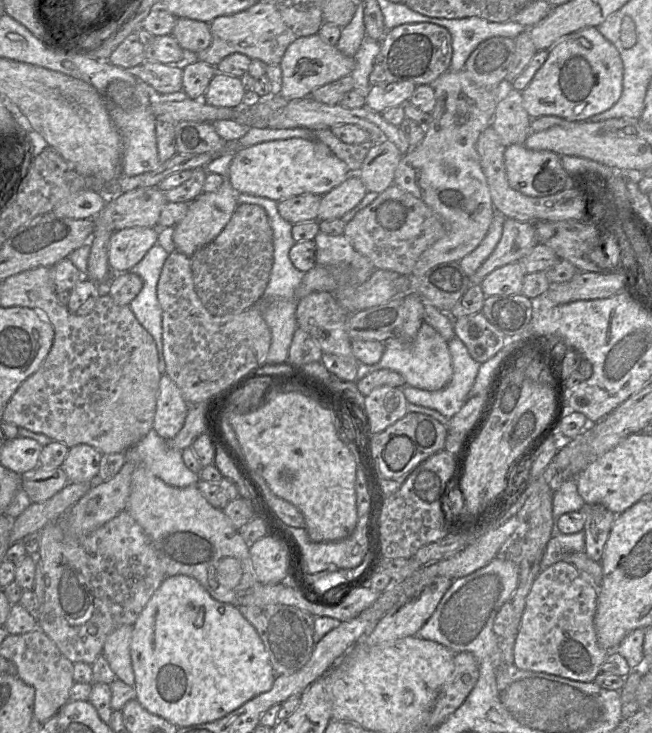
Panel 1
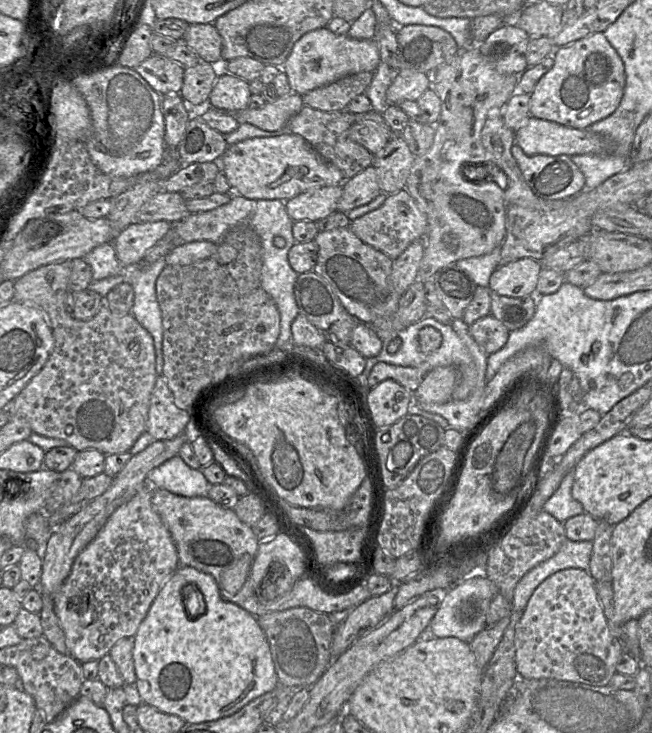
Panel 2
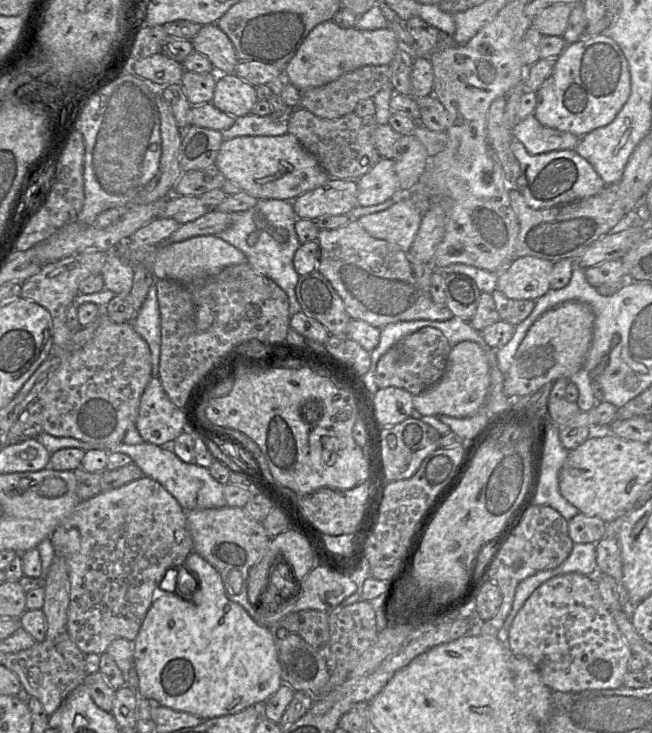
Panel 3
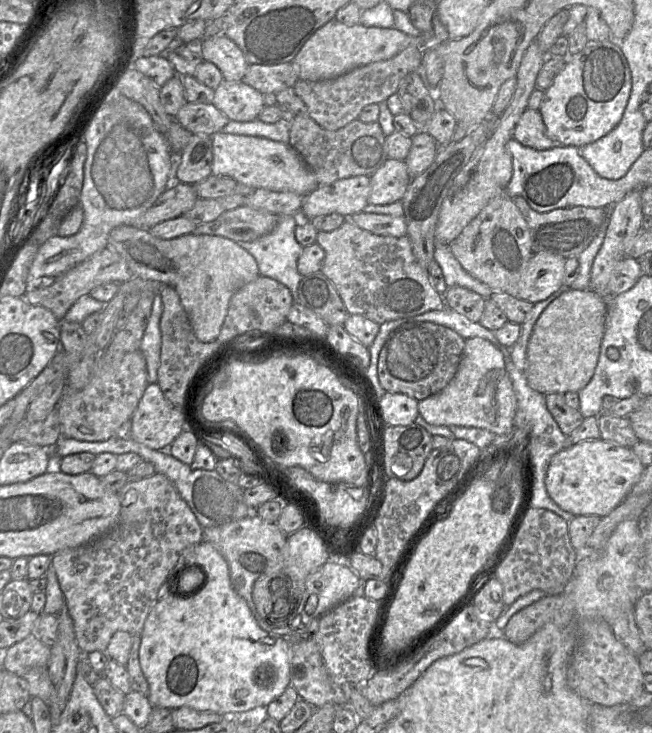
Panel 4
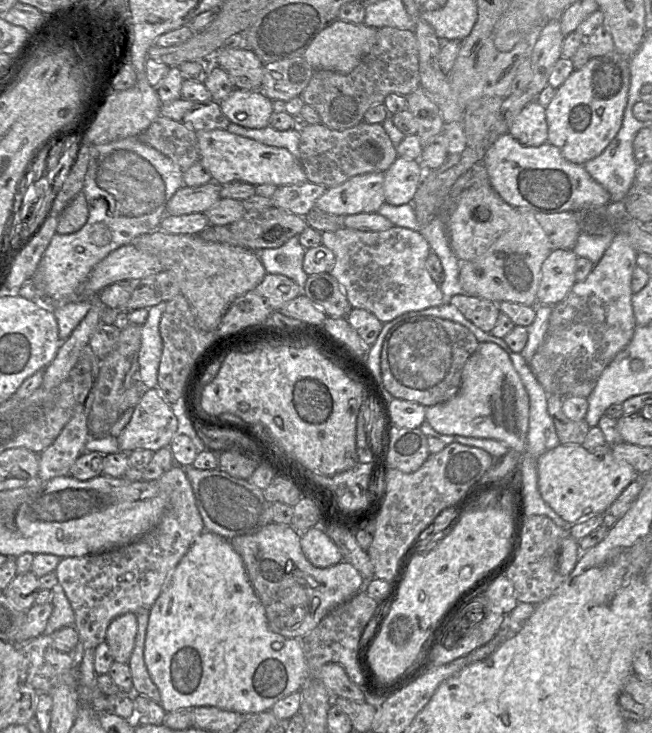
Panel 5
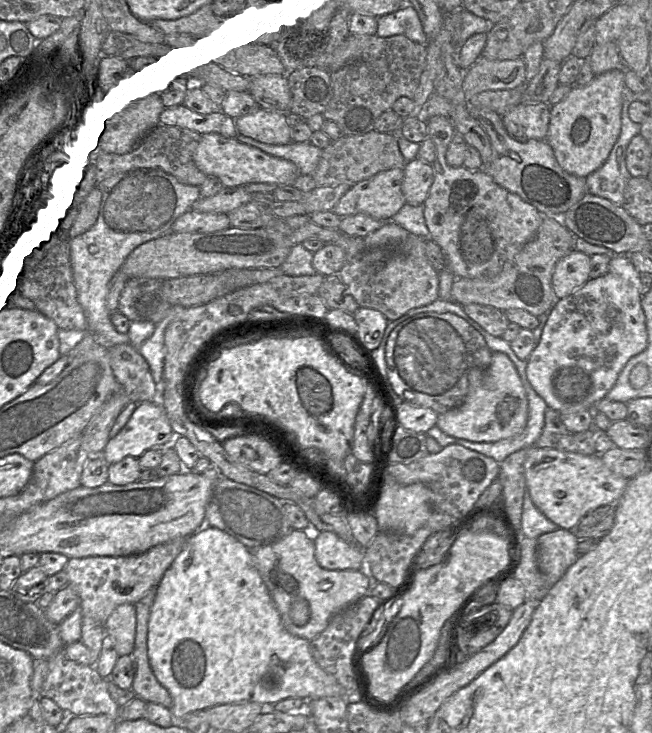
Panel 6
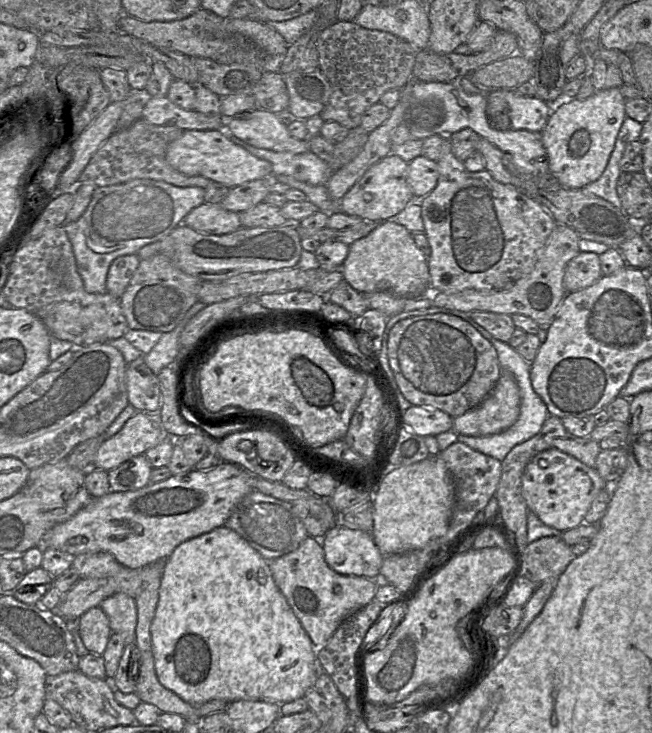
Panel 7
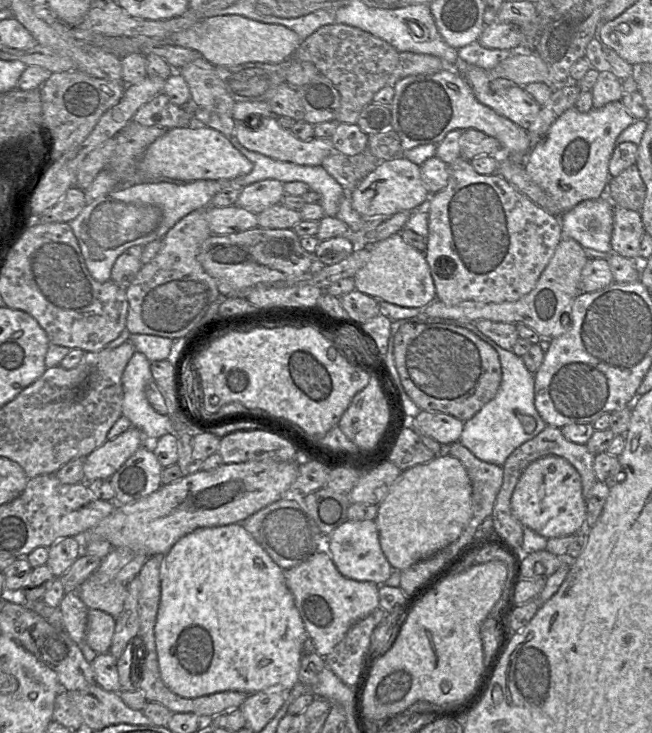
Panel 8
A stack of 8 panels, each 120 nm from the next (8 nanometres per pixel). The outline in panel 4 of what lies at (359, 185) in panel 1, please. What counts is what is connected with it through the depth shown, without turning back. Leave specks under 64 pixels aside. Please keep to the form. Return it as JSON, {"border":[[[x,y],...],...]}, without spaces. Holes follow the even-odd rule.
{"border":[[[388,158],[370,176],[368,203],[373,205],[388,205],[401,201],[411,180],[412,177],[404,161]]]}

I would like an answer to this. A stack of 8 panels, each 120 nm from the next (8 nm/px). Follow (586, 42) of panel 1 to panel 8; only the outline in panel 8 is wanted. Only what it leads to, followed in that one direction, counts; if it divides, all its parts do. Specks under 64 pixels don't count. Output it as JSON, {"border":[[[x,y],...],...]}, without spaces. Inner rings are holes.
{"border":[[[621,100],[609,102],[599,109],[592,108],[586,113],[581,113],[572,107],[558,117],[546,134],[532,147],[527,154],[524,169],[531,179],[558,203],[562,213],[566,213],[580,202],[597,199],[604,194],[605,186],[612,178],[608,165],[616,139],[634,121]]]}

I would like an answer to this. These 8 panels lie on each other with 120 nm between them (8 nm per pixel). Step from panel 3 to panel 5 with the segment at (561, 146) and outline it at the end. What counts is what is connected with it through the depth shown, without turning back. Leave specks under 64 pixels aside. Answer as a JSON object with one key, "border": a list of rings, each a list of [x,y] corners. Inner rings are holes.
{"border":[[[532,101],[515,117],[509,133],[522,146],[537,147],[548,141],[545,109],[537,101]]]}

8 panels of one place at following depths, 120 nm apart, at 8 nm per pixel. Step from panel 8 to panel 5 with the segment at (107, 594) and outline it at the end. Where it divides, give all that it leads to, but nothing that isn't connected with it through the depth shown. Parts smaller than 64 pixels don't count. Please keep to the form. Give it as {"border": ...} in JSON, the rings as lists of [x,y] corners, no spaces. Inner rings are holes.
{"border":[[[132,612],[114,618],[106,632],[106,642],[116,662],[128,663],[135,646],[137,615]]]}

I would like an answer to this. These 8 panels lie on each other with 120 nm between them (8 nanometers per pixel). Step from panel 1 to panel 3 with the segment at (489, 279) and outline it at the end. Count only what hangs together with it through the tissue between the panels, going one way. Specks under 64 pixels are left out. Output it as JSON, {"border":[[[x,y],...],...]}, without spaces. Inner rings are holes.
{"border":[[[532,256],[512,259],[497,276],[497,290],[507,298],[537,300],[550,288],[553,262]]]}

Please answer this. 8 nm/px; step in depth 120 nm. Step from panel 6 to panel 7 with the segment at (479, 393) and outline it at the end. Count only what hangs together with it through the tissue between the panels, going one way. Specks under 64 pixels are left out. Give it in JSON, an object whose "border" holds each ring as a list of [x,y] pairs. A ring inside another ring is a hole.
{"border":[[[501,367],[492,392],[477,407],[453,418],[456,433],[481,437],[498,434],[511,427],[520,414],[520,393],[511,372]]]}

